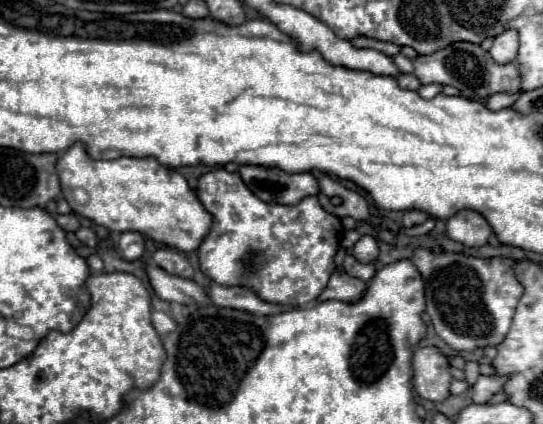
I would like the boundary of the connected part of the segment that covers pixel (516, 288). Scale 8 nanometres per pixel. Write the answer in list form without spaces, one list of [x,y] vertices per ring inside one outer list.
[[[418,247],[418,249],[414,249],[412,263],[420,271],[424,287],[426,287],[426,313],[432,319],[434,331],[444,339],[444,343],[448,347],[452,347],[454,351],[460,353],[460,351],[476,351],[476,349],[484,349],[484,347],[496,347],[504,341],[506,333],[510,331],[518,299],[524,293],[522,283],[518,281],[516,273],[514,273],[512,265],[516,261],[512,257],[484,259],[484,257],[470,257],[460,251],[434,253],[430,249]]]

